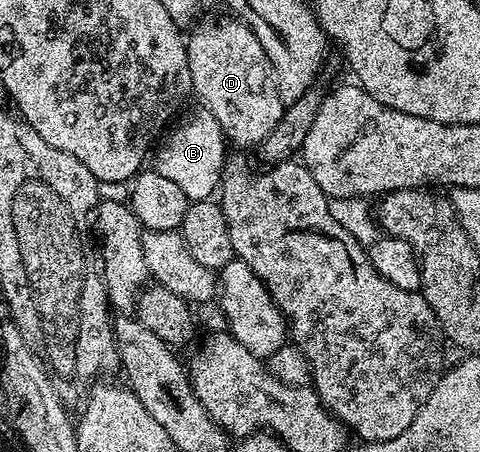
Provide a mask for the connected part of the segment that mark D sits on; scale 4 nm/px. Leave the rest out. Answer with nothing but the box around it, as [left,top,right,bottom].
[187,18,286,149]

